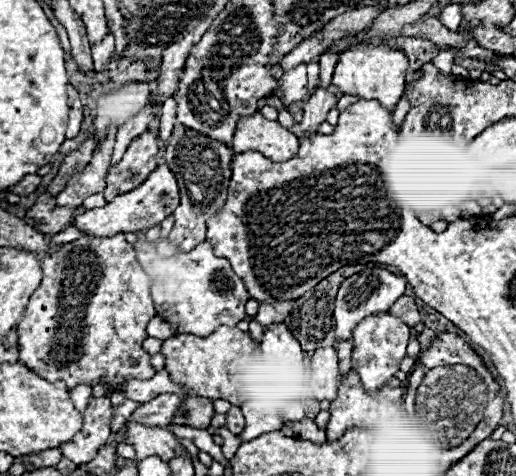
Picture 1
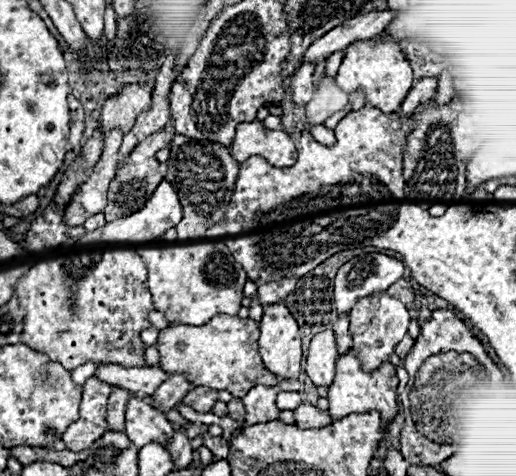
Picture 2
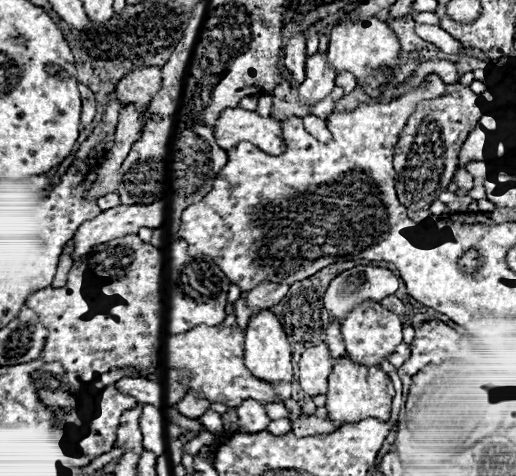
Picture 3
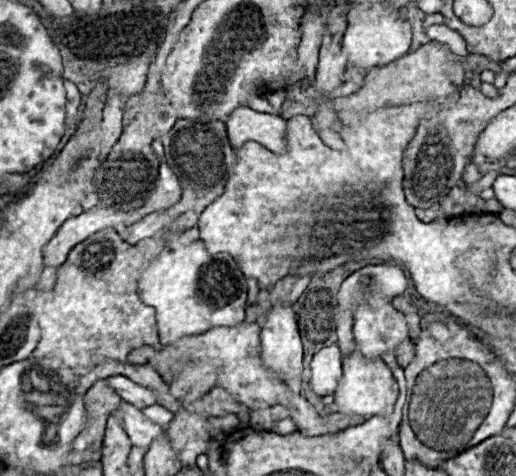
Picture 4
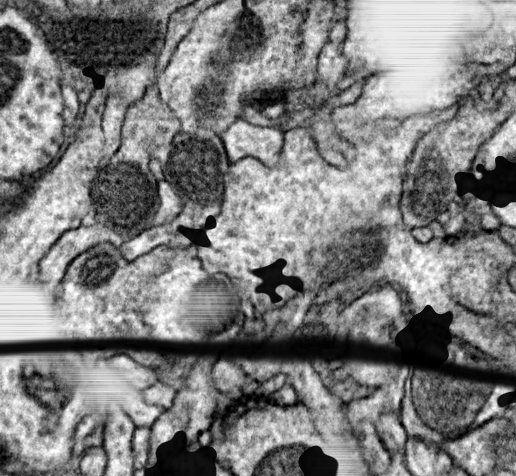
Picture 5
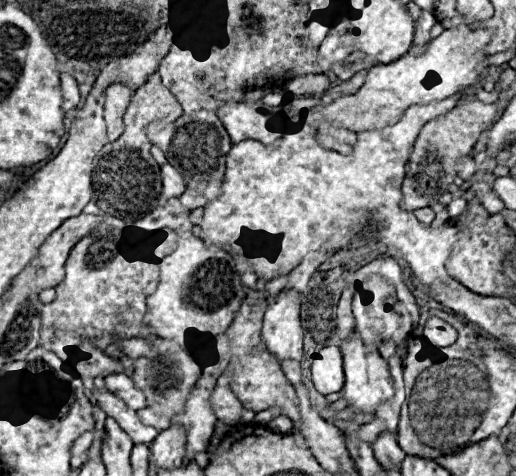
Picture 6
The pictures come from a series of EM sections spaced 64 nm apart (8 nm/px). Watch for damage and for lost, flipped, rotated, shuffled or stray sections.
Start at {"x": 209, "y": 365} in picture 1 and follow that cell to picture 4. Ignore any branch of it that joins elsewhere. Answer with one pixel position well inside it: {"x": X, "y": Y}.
{"x": 236, "y": 351}

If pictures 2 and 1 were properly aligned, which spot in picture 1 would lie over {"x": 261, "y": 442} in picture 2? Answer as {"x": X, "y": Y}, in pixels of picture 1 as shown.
{"x": 262, "y": 452}

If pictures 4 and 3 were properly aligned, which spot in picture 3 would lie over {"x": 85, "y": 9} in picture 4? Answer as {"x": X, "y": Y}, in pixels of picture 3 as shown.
{"x": 96, "y": 10}

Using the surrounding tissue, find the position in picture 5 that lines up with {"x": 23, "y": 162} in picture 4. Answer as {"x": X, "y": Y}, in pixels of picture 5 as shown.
{"x": 22, "y": 170}

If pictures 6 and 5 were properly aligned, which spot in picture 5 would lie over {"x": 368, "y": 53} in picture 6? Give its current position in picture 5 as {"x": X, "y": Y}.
{"x": 367, "y": 61}

